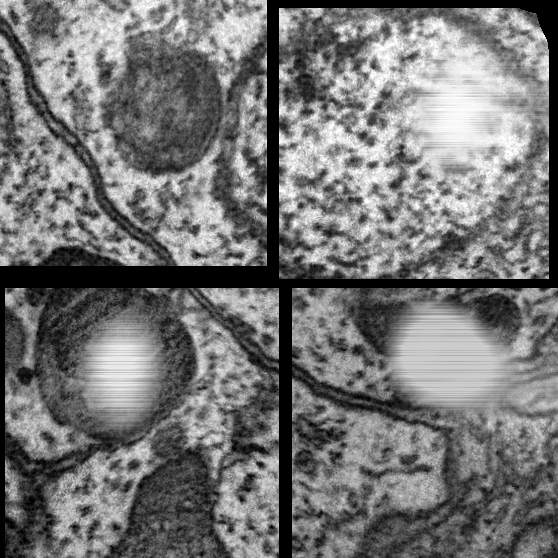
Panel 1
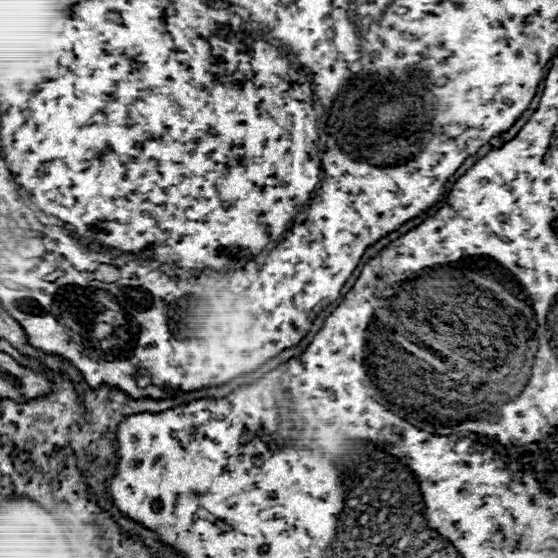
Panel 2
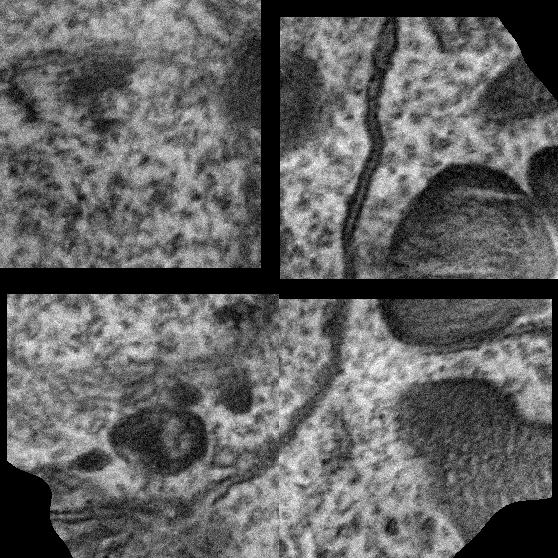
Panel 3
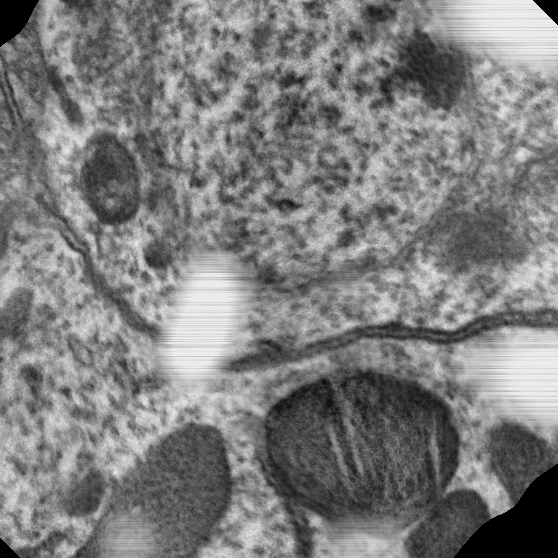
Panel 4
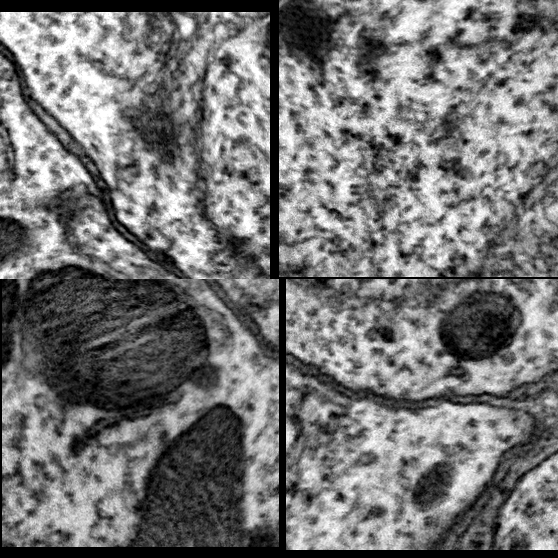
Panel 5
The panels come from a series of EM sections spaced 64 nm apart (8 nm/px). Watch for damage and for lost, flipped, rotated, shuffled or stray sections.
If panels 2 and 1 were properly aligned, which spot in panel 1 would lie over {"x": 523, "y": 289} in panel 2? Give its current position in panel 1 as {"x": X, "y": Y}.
{"x": 48, "y": 301}

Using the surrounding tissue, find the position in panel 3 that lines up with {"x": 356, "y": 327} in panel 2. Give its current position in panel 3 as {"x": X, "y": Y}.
{"x": 369, "y": 309}

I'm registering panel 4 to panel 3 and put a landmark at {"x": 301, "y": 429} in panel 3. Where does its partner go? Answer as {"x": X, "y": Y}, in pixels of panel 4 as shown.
{"x": 150, "y": 336}

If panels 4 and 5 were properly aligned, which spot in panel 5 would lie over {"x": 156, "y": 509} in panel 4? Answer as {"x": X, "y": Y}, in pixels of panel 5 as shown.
{"x": 194, "y": 523}

